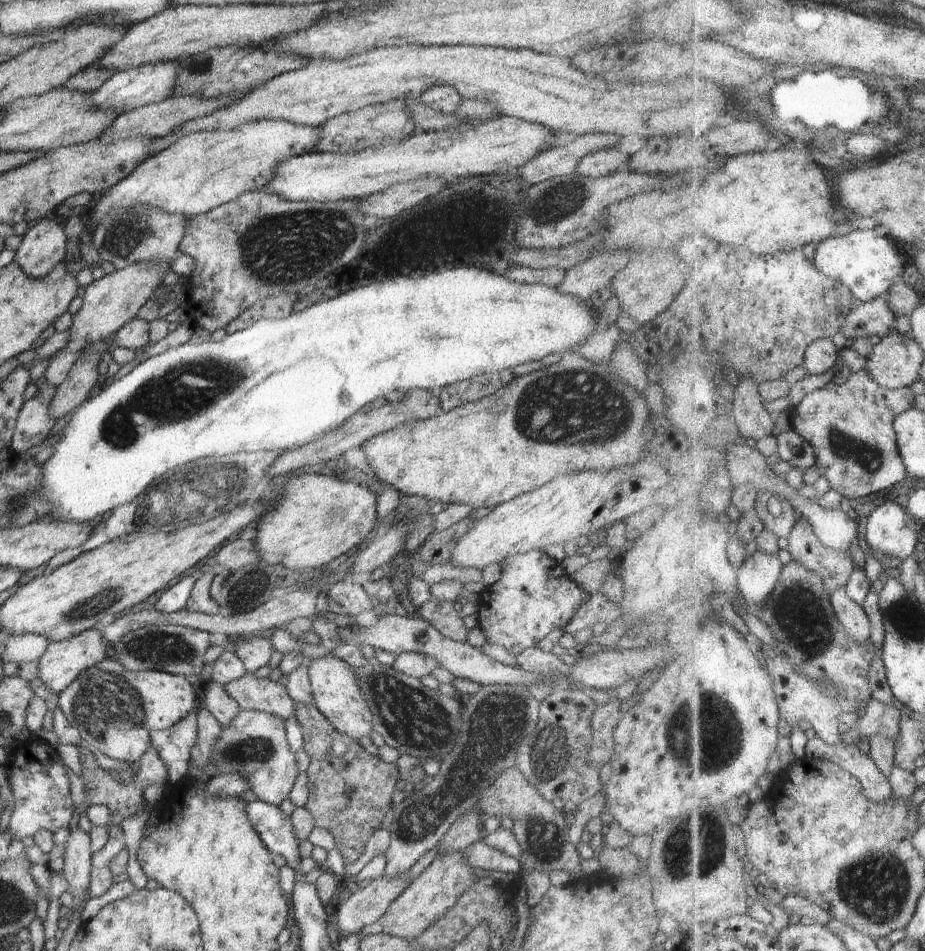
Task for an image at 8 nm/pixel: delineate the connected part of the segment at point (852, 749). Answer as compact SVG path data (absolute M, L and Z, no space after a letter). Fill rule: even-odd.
M815 736L808 740L806 758L838 763L863 782L872 800L883 803L893 794L889 776L878 766L877 760L871 754L862 752L858 745L842 741L835 745L828 744L822 737Z

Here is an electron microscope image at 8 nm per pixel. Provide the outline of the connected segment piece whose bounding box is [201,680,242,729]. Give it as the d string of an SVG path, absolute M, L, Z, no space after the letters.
M214 680L204 682L201 703L224 729L227 729L233 723L233 720L242 710L239 704L231 696L228 696L223 686Z

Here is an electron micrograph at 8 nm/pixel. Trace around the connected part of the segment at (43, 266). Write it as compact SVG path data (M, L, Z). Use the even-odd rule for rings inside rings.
M48 216L29 226L13 260L28 276L37 279L64 261L66 252L65 228Z

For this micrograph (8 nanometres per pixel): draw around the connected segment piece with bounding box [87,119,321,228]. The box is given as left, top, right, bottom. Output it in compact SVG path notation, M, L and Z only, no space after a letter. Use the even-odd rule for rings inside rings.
M260 119L248 121L247 123L237 126L235 129L208 129L206 131L193 132L184 135L182 138L178 139L176 142L172 143L169 147L166 147L163 151L156 153L153 157L148 158L142 164L139 164L134 172L131 172L126 178L123 178L120 182L117 182L105 195L101 196L96 206L91 212L92 223L88 223L89 228L91 224L97 225L104 217L110 215L107 212L111 208L128 208L135 204L146 203L151 207L160 207L169 213L184 213L187 217L193 217L194 215L201 215L214 210L220 205L229 203L231 200L238 198L247 192L261 191L267 184L273 179L273 176L277 173L277 168L285 160L291 159L292 157L299 157L305 155L306 153L312 153L317 143L320 140L321 125L299 125L294 124L292 121L280 120L280 119Z

